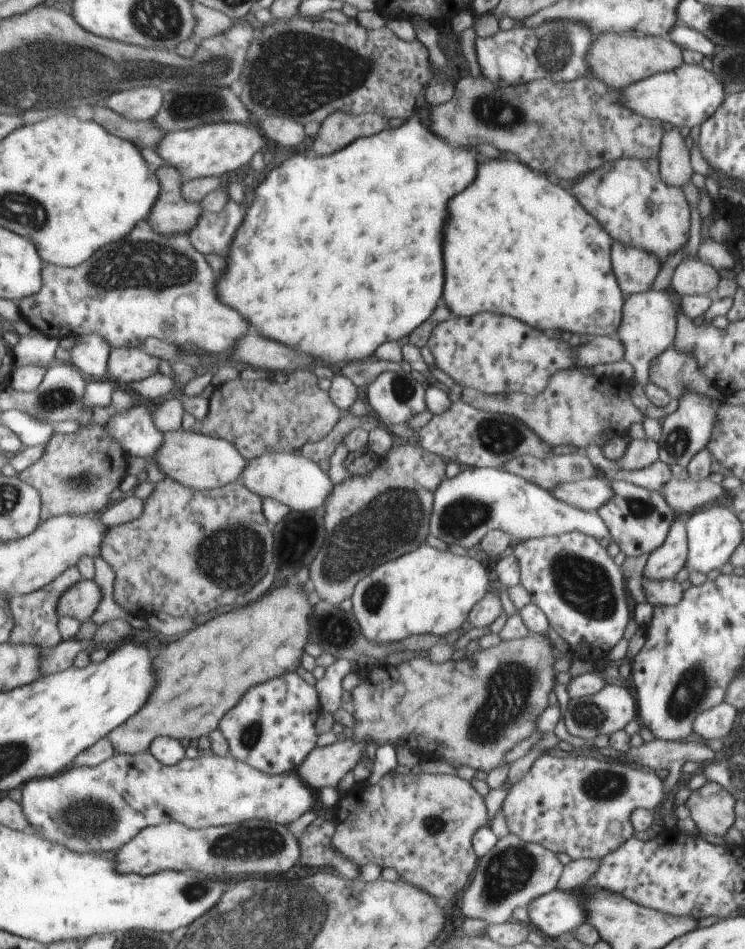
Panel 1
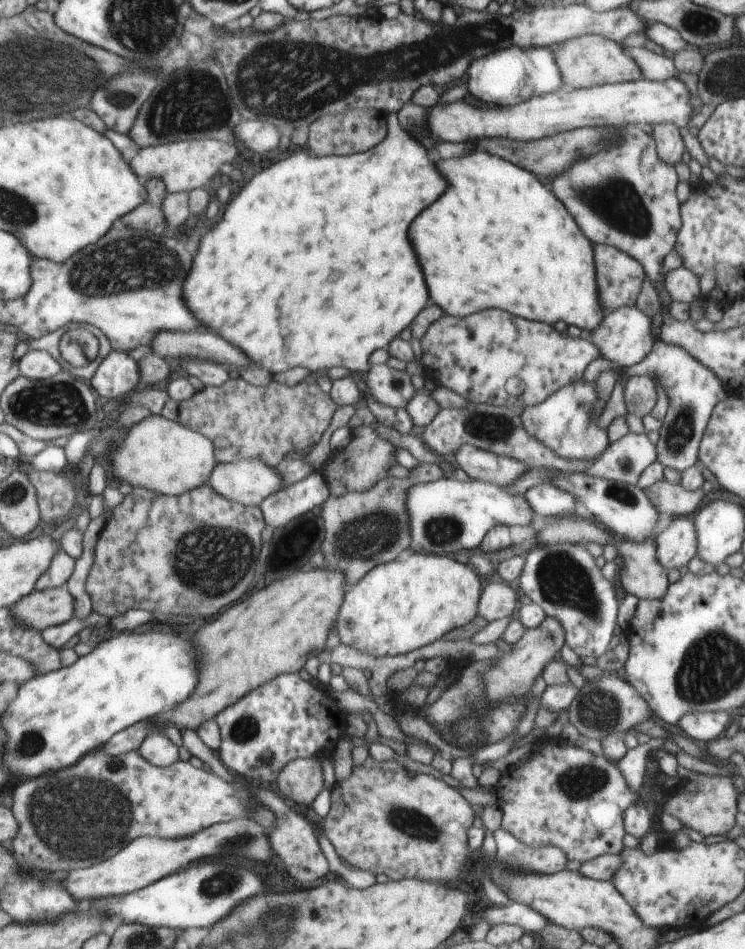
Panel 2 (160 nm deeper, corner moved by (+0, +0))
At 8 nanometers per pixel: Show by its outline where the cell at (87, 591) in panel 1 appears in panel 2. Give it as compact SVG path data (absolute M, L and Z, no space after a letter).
M51 587L33 593L10 607L10 614L22 626L43 631L62 625L74 617L74 598L66 587Z

